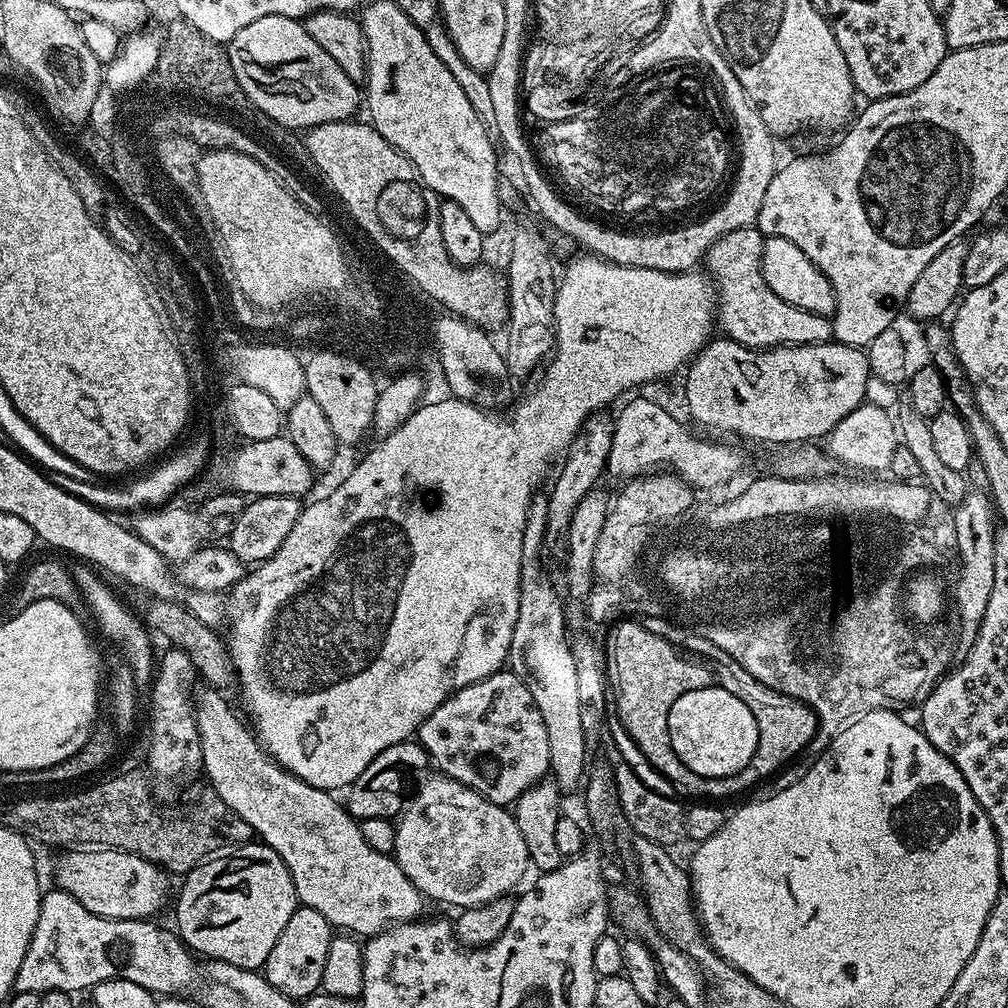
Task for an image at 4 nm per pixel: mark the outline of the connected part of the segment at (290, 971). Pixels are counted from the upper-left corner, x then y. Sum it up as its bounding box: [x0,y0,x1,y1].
[262,907,334,998]

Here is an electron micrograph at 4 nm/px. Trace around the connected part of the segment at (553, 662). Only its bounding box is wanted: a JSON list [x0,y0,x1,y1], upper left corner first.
[508,498,590,793]

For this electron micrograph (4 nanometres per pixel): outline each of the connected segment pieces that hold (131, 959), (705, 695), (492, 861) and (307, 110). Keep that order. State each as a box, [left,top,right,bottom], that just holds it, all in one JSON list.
[[16,890,202,996],[668,686,758,778],[394,774,530,910],[227,16,362,130]]

